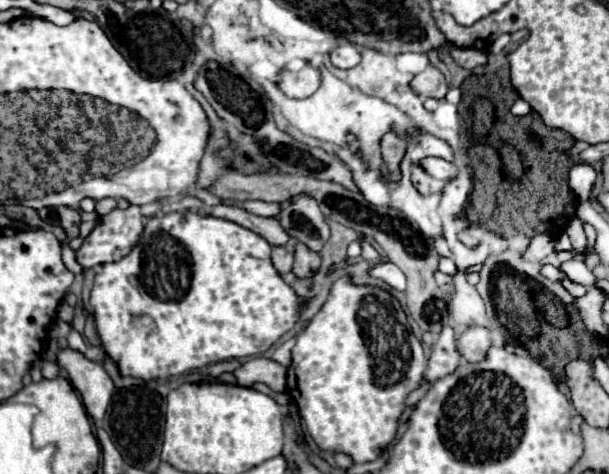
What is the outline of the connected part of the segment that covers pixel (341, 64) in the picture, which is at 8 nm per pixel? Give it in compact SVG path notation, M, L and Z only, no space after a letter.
M343 45L331 51L331 63L339 69L351 69L359 65L359 61L361 61L361 53L353 45Z

